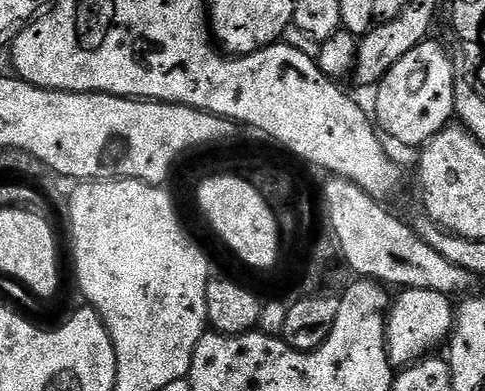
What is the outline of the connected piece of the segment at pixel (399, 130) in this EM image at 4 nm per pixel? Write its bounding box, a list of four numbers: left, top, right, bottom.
[375,40,458,147]

